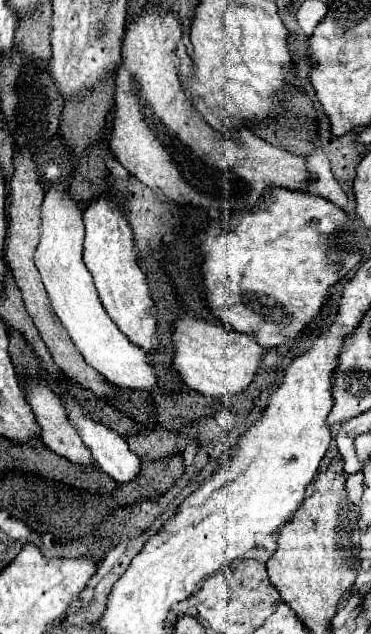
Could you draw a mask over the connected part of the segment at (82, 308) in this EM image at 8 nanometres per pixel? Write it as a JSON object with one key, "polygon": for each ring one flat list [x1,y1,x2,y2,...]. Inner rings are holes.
{"polygon":[[49,186,47,192,45,192,43,210,41,210,41,228,43,230,41,230,41,242,39,242,37,252,35,252,35,264,37,264,39,274,43,278,45,290,49,294,49,298,51,298,53,310,57,312,57,316,63,322,65,330,69,332,71,340,75,342,75,346,83,354,85,362,91,368,95,368,97,372,101,372,101,376,105,376,107,382,111,382,111,384,115,384,119,388,153,392,157,388,159,378,157,378,157,372,155,372,153,364,147,358,147,352,143,348,137,348,135,344,131,344,127,340,127,336,123,336,123,332,113,324,113,320,109,318,109,314,103,310,103,306,101,306,101,302,97,298,91,274,89,274,89,270,85,268,85,264,81,260,85,230,83,230,83,210,81,210,79,202,67,190,59,188,59,186]]}

